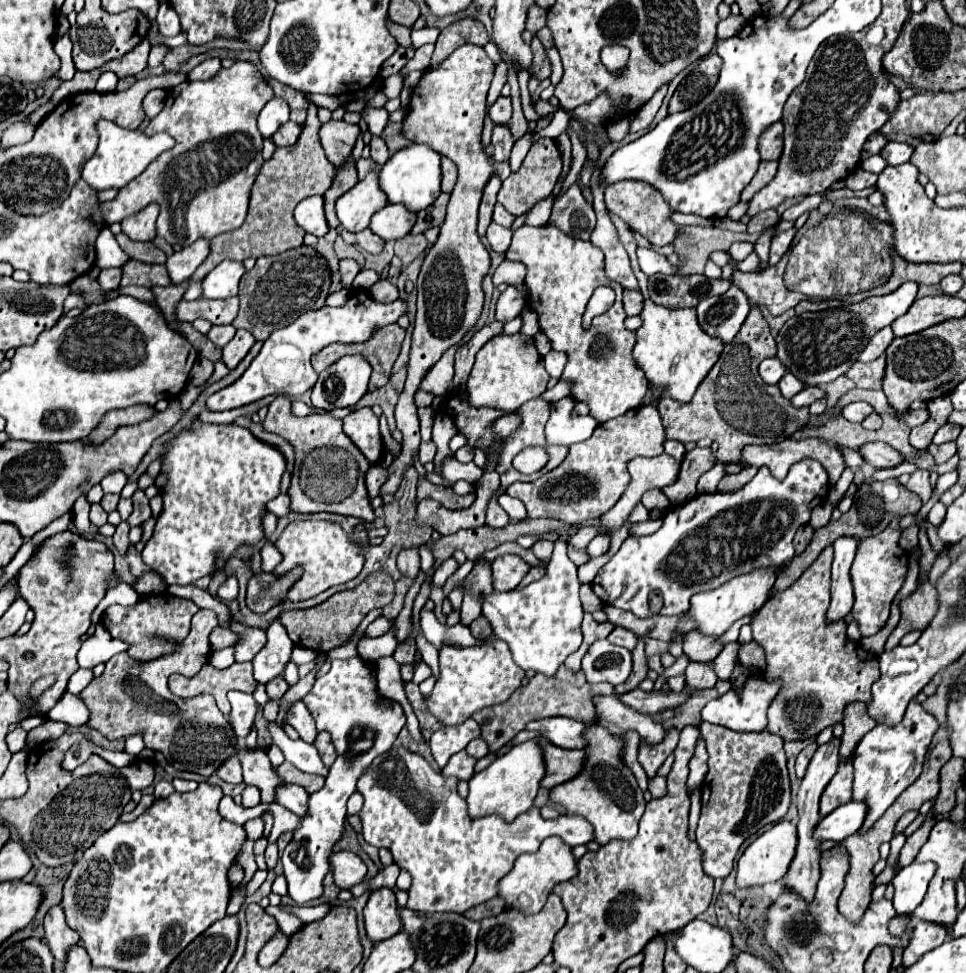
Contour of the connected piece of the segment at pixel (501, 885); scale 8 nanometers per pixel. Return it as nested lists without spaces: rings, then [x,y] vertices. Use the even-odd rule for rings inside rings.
[[[556,836],[554,838],[546,838],[538,852],[518,856],[518,860],[514,862],[514,868],[498,882],[498,896],[504,898],[508,908],[526,910],[526,912],[530,912],[530,910],[532,912],[540,912],[544,902],[546,902],[546,896],[552,892],[554,884],[572,878],[576,872],[578,872],[576,870],[576,860],[572,858],[570,846],[562,844],[562,840],[556,838]],[[522,894],[528,896],[528,906],[526,908],[520,906],[520,896]]]

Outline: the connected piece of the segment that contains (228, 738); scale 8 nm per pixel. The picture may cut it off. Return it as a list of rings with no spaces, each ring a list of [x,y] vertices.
[[[198,610],[192,618],[192,630],[186,644],[174,656],[162,656],[150,662],[130,660],[126,652],[112,656],[106,662],[102,676],[92,678],[92,682],[80,692],[82,702],[90,710],[88,728],[96,728],[108,740],[126,738],[130,734],[142,734],[146,748],[160,750],[168,762],[180,770],[198,772],[210,776],[218,770],[222,760],[236,754],[236,736],[218,710],[214,696],[198,694],[194,698],[180,698],[168,690],[168,676],[175,672],[187,678],[195,676],[210,658],[210,632],[218,626],[214,612]]]

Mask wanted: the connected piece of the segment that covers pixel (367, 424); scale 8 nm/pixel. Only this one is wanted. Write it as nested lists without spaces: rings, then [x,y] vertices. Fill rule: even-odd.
[[[358,408],[350,412],[344,420],[346,436],[358,446],[358,450],[368,458],[370,464],[378,464],[384,454],[384,442],[378,430],[378,418],[372,408]]]

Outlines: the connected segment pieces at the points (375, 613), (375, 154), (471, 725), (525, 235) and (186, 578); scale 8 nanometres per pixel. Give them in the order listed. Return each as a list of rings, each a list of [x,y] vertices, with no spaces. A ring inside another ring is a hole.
[[[374,609],[370,611],[359,624],[354,636],[342,646],[330,650],[327,655],[330,659],[349,659],[359,657],[357,652],[357,644],[359,640],[365,636],[365,630],[370,622],[377,617],[383,615],[382,609]]]
[[[372,136],[372,140],[370,140],[370,158],[378,164],[384,164],[390,158],[388,146],[380,136]]]
[[[466,720],[458,728],[438,728],[430,738],[432,756],[440,768],[448,762],[448,758],[466,748],[466,744],[474,738],[480,738],[480,724],[476,720]]]
[[[546,224],[546,226],[540,226],[540,228],[534,228],[534,226],[518,228],[514,232],[510,248],[506,250],[506,256],[508,256],[508,260],[520,260],[528,266],[528,274],[526,274],[526,280],[524,280],[526,290],[530,288],[528,308],[532,308],[536,312],[540,330],[550,338],[552,350],[562,350],[568,356],[568,364],[564,368],[562,380],[570,382],[570,396],[578,402],[584,402],[590,408],[590,416],[594,420],[598,420],[600,424],[632,410],[632,408],[638,408],[642,404],[646,392],[648,392],[648,384],[646,384],[646,378],[642,376],[642,372],[638,372],[634,368],[632,348],[634,348],[636,336],[634,336],[634,332],[624,328],[624,318],[626,318],[626,312],[622,308],[622,292],[624,290],[622,290],[620,284],[606,278],[602,250],[592,246],[586,240],[576,240],[576,238],[564,234],[556,226]],[[598,286],[614,288],[616,302],[608,312],[604,312],[602,316],[596,316],[592,320],[592,326],[588,330],[584,330],[582,328],[582,314],[586,310],[586,302],[590,300],[592,292]]]
[[[194,418],[186,430],[164,446],[160,462],[162,474],[168,478],[162,488],[164,506],[156,518],[152,538],[142,550],[142,560],[156,570],[168,586],[190,586],[196,580],[210,576],[216,570],[216,562],[228,560],[242,544],[256,546],[264,538],[262,518],[268,512],[266,504],[280,494],[280,480],[286,472],[286,458],[276,446],[262,442],[244,426],[206,424]]]

